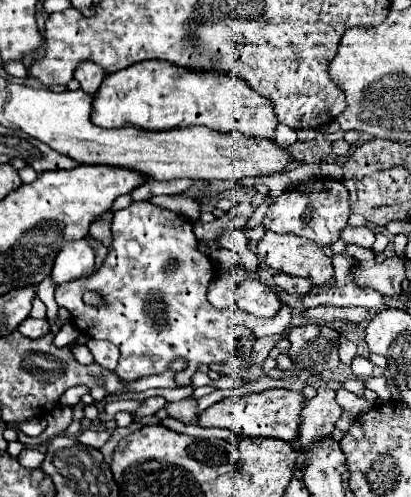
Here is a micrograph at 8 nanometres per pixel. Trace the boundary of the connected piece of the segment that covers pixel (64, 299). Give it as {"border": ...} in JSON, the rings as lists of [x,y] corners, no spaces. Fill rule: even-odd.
{"border":[[[133,201],[127,209],[115,211],[111,225],[111,245],[105,263],[91,277],[57,287],[55,299],[59,307],[69,309],[71,319],[79,331],[91,335],[93,339],[107,339],[119,347],[121,359],[115,371],[125,381],[135,381],[147,375],[159,375],[167,371],[175,359],[185,359],[187,367],[175,373],[175,381],[179,385],[187,385],[191,381],[191,375],[197,371],[199,363],[227,363],[229,359],[233,359],[233,351],[229,351],[229,347],[225,345],[227,325],[231,325],[231,313],[227,315],[225,311],[215,309],[207,301],[207,287],[213,279],[213,265],[207,255],[201,255],[195,249],[195,245],[197,239],[193,233],[193,225],[187,219],[149,201]],[[171,259],[177,259],[179,267],[173,275],[165,275],[163,269]],[[85,291],[103,293],[105,303],[101,307],[85,305],[81,299]]]}

